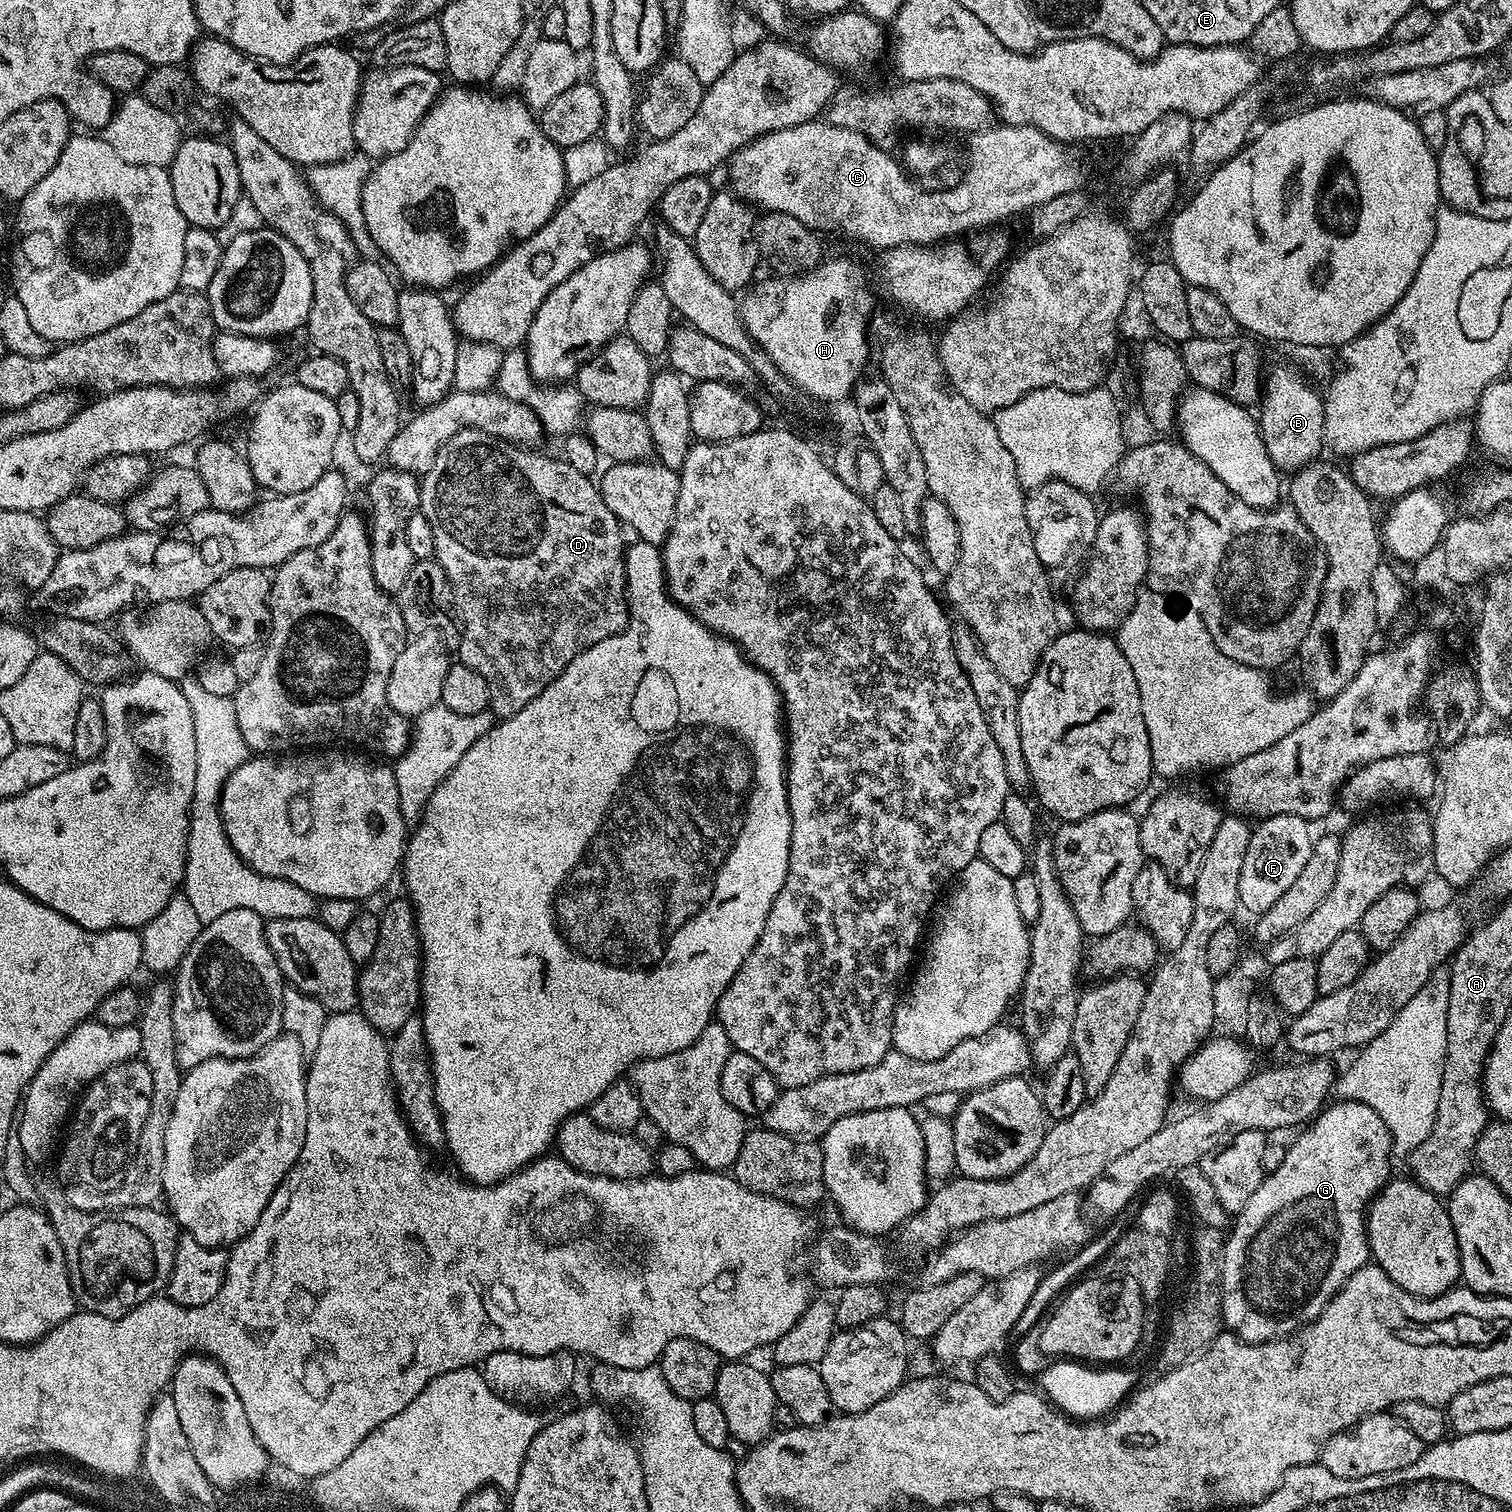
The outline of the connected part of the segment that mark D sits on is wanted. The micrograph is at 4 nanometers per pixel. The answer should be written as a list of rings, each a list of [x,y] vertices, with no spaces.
[[[467,428],[458,434],[454,434],[454,438],[447,440],[439,450],[436,451],[434,458],[434,466],[430,466],[428,472],[423,473],[420,480],[420,513],[427,518],[430,526],[434,526],[434,546],[436,547],[435,561],[442,566],[442,570],[446,574],[448,584],[452,587],[451,603],[456,603],[454,607],[455,615],[458,617],[460,625],[460,642],[458,645],[459,663],[470,666],[470,670],[478,670],[478,674],[482,674],[482,678],[486,680],[486,687],[490,690],[489,709],[496,718],[507,718],[518,714],[518,710],[522,710],[522,706],[526,706],[526,702],[530,702],[534,698],[538,698],[538,694],[542,694],[542,690],[546,690],[546,686],[550,686],[550,682],[554,682],[554,678],[558,678],[558,674],[562,674],[562,670],[566,670],[566,666],[570,666],[570,662],[574,662],[574,658],[578,658],[578,654],[582,654],[582,650],[586,650],[590,646],[594,646],[598,642],[602,642],[606,638],[610,638],[614,634],[618,634],[626,625],[628,625],[628,587],[626,586],[626,566],[624,565],[624,553],[626,545],[620,536],[622,527],[616,515],[610,510],[610,506],[606,506],[606,502],[602,498],[597,481],[593,477],[586,474],[578,474],[578,470],[574,470],[574,466],[570,466],[562,458],[556,460],[552,456],[539,456],[539,451],[529,450],[520,447],[519,444],[508,444],[505,440],[500,440],[497,436],[486,434],[477,428]]]

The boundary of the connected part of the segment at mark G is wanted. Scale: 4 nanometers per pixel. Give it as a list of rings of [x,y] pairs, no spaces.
[[[1340,1100],[1335,1103],[1329,1103],[1301,1131],[1305,1132],[1296,1141],[1291,1141],[1287,1145],[1288,1153],[1282,1161],[1282,1166],[1265,1175],[1264,1180],[1258,1186],[1258,1190],[1254,1190],[1250,1202],[1246,1202],[1244,1209],[1235,1217],[1224,1241],[1224,1250],[1220,1253],[1220,1318],[1223,1327],[1231,1335],[1239,1336],[1248,1344],[1265,1344],[1268,1340],[1278,1340],[1281,1336],[1290,1336],[1310,1321],[1316,1320],[1318,1314],[1322,1314],[1322,1310],[1334,1298],[1334,1294],[1338,1294],[1338,1290],[1348,1281],[1350,1274],[1354,1274],[1354,1270],[1358,1270],[1362,1265],[1369,1263],[1366,1209],[1380,1195],[1380,1189],[1388,1183],[1393,1175],[1392,1135],[1386,1130],[1382,1118],[1378,1118],[1378,1114],[1374,1114],[1374,1110],[1370,1110],[1370,1106],[1353,1100]]]

